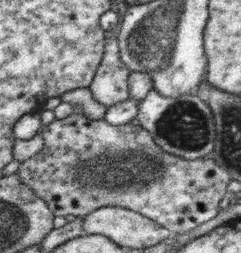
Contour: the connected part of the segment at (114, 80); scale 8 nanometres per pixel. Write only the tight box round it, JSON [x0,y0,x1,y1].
[89,23,130,108]

